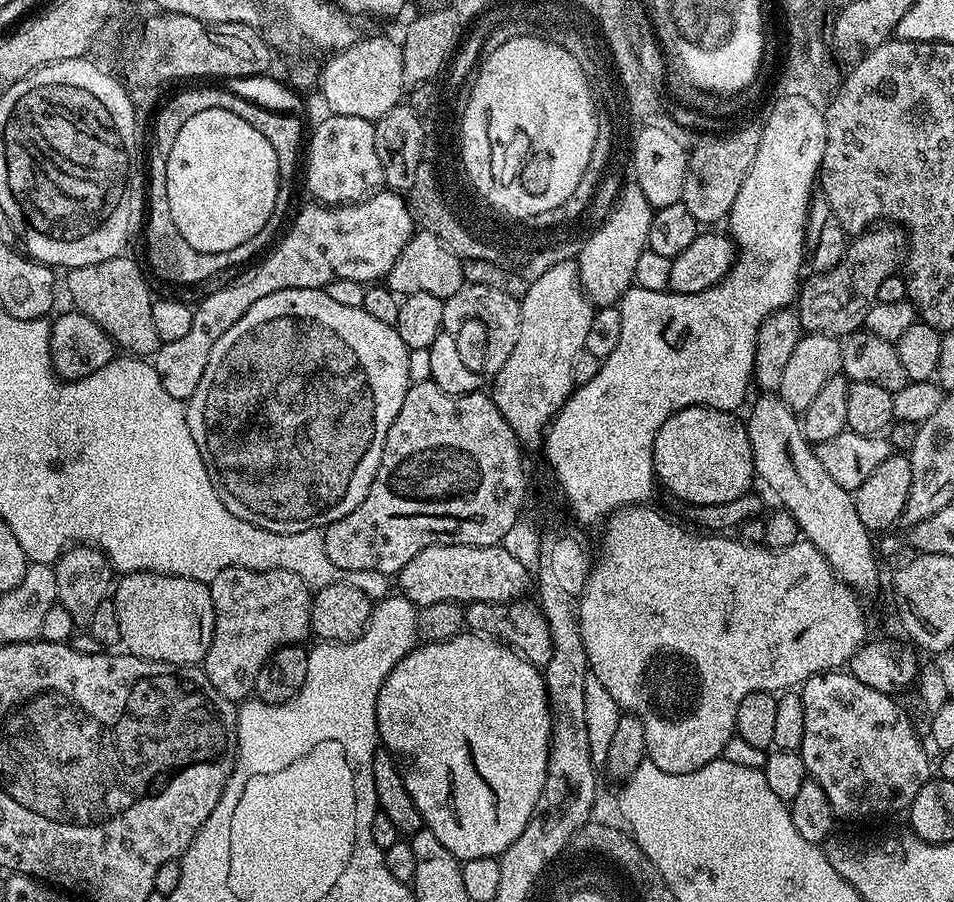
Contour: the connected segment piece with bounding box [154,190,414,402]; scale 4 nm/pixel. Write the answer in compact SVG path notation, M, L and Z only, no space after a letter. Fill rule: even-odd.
M377 190L350 204L329 206L308 202L297 214L292 229L281 238L280 245L278 240L257 268L249 267L249 272L230 282L230 286L222 286L222 290L214 290L210 298L202 298L193 307L190 331L174 342L161 343L154 363L163 388L170 398L187 402L194 390L198 390L202 374L206 374L206 362L210 362L214 342L218 342L258 298L278 294L283 288L324 289L338 278L350 278L362 285L383 281L412 235L414 217L409 201L396 190Z

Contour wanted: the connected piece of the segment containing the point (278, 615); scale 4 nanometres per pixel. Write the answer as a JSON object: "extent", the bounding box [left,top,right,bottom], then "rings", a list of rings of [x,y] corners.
{"extent":[202,568,313,702],"rings":[[[227,568],[219,572],[211,580],[210,587],[212,590],[212,601],[214,602],[214,634],[210,642],[210,650],[206,650],[206,658],[202,661],[202,670],[206,674],[206,678],[210,678],[210,686],[214,686],[214,690],[218,690],[218,694],[222,694],[222,698],[233,702],[243,702],[253,695],[258,674],[271,653],[286,647],[288,644],[303,645],[305,643],[304,639],[310,636],[312,632],[313,593],[310,591],[309,585],[304,584],[302,578],[298,578],[298,574],[290,574],[290,570],[266,570],[265,572],[259,572],[249,568]]]}

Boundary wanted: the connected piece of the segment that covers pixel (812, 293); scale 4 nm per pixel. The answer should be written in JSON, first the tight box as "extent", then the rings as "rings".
{"extent":[794,226,902,338],"rings":[[[873,226],[853,240],[856,241],[845,247],[830,271],[809,275],[809,280],[807,277],[801,283],[794,311],[800,315],[800,326],[805,333],[821,332],[843,338],[861,331],[870,306],[876,303],[878,286],[897,271],[902,260],[902,236],[895,227]]]}

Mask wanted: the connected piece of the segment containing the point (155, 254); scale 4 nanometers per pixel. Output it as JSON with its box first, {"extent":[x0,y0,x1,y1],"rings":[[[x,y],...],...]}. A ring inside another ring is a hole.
{"extent":[142,170,273,284],"rings":[[[163,170],[157,171],[153,180],[151,177],[146,192],[148,195],[146,223],[142,228],[142,237],[144,236],[144,248],[148,251],[149,265],[147,264],[147,267],[149,269],[152,267],[168,284],[202,282],[202,278],[210,278],[210,274],[218,274],[218,270],[239,269],[240,264],[247,265],[249,263],[247,260],[255,252],[261,251],[260,253],[263,253],[273,243],[273,229],[266,227],[258,230],[258,234],[254,234],[254,238],[250,238],[250,242],[242,242],[242,246],[234,246],[234,250],[226,250],[225,252],[194,250],[194,246],[190,246],[190,242],[186,242],[186,238],[182,238],[182,234],[178,234],[178,226],[174,226],[174,218],[170,218],[170,202],[166,198],[166,174]]]}

